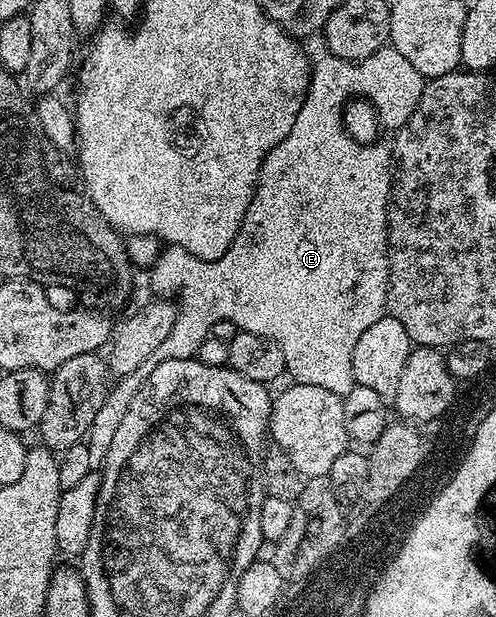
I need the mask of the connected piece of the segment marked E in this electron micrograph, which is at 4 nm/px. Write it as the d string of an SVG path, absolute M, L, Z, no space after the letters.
M385 46L370 58L362 58L358 61L343 60L331 54L324 54L324 57L317 64L315 61L311 65L308 77L308 93L302 102L302 110L298 110L298 118L294 118L294 127L290 130L290 134L286 134L286 138L282 138L282 142L278 142L278 146L274 146L274 150L270 150L270 154L264 156L260 177L256 183L254 194L251 196L250 208L246 210L246 218L240 220L240 229L230 246L230 250L226 250L226 254L222 254L222 258L217 260L198 260L185 248L168 246L161 251L159 259L153 262L150 271L147 273L147 276L149 275L148 280L152 283L152 288L156 291L154 293L157 297L172 297L178 301L174 326L170 330L169 337L158 346L154 354L149 356L147 363L140 365L138 370L134 370L132 374L126 374L117 379L111 385L106 402L102 402L102 410L98 410L98 415L95 416L86 437L86 443L90 450L90 462L93 466L103 465L106 454L110 450L110 442L114 439L118 425L122 423L122 414L126 414L126 406L130 406L130 398L134 398L134 394L138 394L142 382L146 382L146 378L150 378L152 370L167 360L193 359L197 355L199 347L202 346L202 342L211 337L214 322L222 322L223 320L234 322L236 329L241 332L260 335L262 338L272 339L276 342L282 348L282 354L285 355L287 375L292 375L291 379L295 383L322 386L322 390L330 390L330 394L338 394L342 398L346 394L350 394L350 390L356 387L355 372L351 368L351 360L355 353L358 338L374 322L378 322L380 318L386 315L388 306L388 195L392 189L392 149L383 142L360 144L357 140L350 139L347 130L344 129L344 106L353 98L370 100L376 115L380 117L381 125L385 129L399 130L408 121L410 114L414 114L414 110L422 98L425 83L426 77L418 74L418 70L414 70L414 66L410 66L410 62L406 62L406 58L402 58L402 54L398 54L398 50L391 46Z

